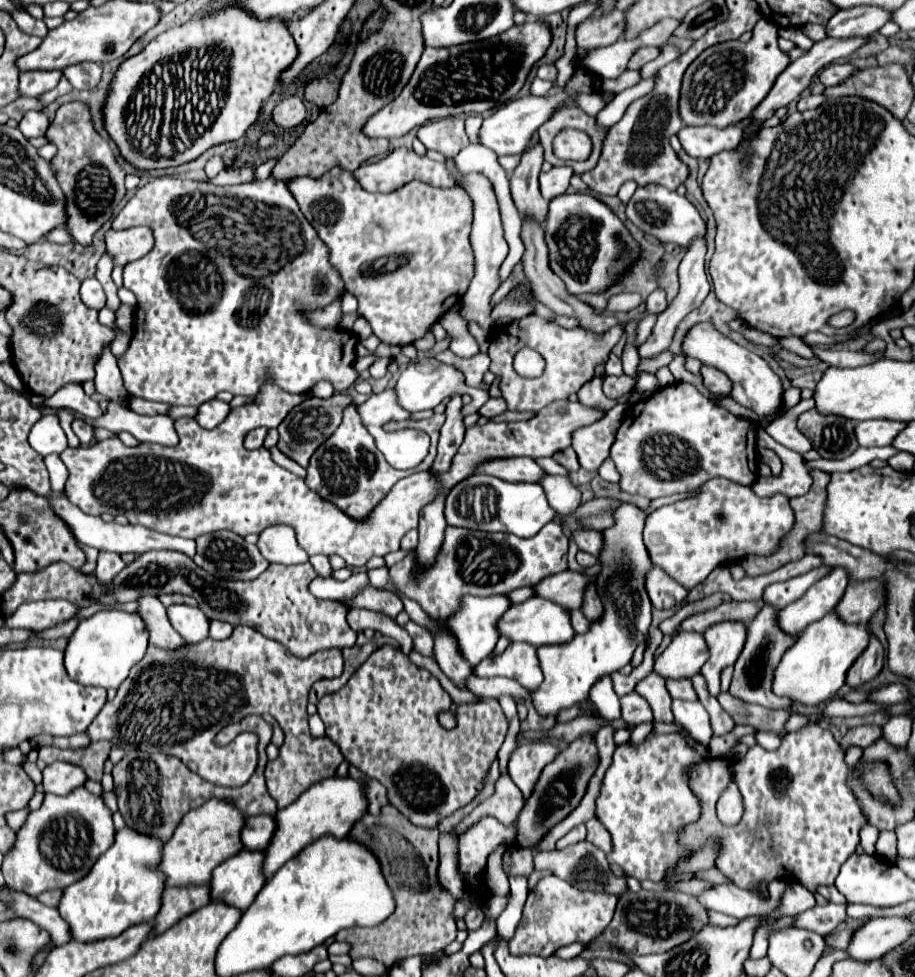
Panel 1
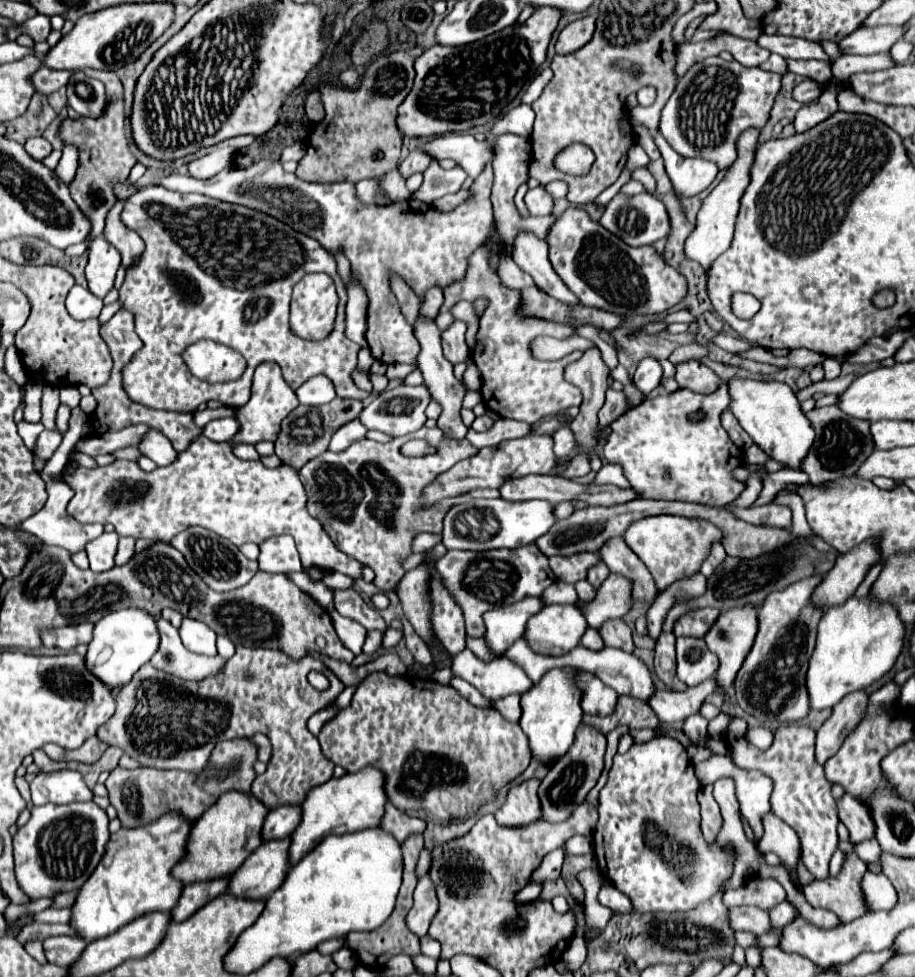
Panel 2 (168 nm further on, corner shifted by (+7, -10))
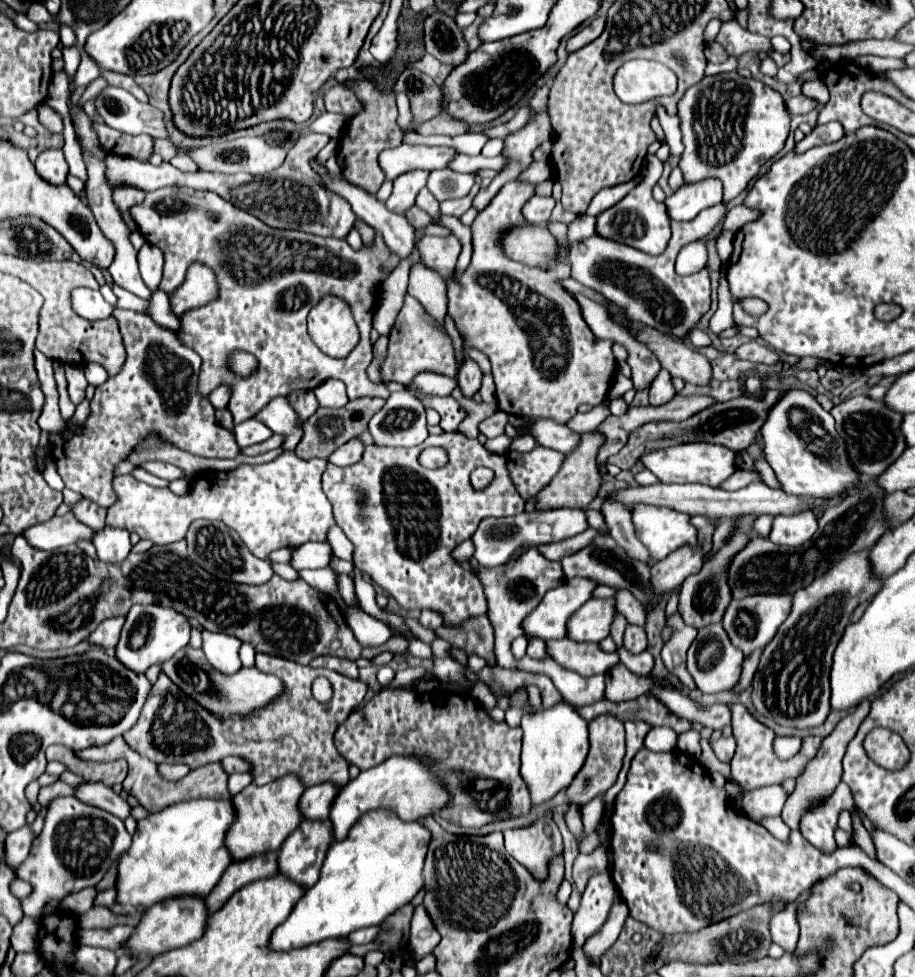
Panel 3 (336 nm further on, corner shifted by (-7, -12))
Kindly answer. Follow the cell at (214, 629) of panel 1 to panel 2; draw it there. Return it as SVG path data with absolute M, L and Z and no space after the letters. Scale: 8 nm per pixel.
M217 636L217 652L219 652L221 658L229 658L229 656L233 656L233 652L235 652L233 642L231 642L229 638L225 638L225 636Z

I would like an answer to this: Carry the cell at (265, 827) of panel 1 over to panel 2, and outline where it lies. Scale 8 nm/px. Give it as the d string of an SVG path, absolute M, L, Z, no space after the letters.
M281 806L277 810L271 810L261 828L263 842L287 838L293 832L293 826L297 826L297 818L301 818L299 806Z

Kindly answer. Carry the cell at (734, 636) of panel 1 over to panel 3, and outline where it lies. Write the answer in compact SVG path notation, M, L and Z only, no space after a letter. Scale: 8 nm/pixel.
M753 594L741 600L731 600L723 616L723 628L731 636L731 642L749 656L757 648L765 648L775 636L777 628L791 612L791 594Z

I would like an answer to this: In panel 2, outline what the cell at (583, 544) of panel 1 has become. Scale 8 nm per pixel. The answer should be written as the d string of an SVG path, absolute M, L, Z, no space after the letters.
M599 560L595 566L591 566L591 568L589 568L589 572L587 572L587 580L597 588L597 586L607 578L607 574L609 574L607 564L605 564L603 560Z

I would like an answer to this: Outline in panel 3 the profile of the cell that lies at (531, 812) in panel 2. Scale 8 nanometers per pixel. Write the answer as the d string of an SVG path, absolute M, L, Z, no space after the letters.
M547 814L529 828L505 830L505 850L541 882L549 874L549 862L563 854L563 840L551 814Z

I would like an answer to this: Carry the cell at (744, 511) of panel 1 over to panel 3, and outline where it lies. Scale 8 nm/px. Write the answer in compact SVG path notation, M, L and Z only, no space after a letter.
M635 504L631 508L631 514L633 514L633 524L635 524L635 534L645 544L645 548L649 550L653 560L663 560L667 554L671 554L675 548L679 548L683 544L691 544L691 546L697 544L697 532L689 524L689 516L683 512L675 512L675 510L663 508L663 506Z

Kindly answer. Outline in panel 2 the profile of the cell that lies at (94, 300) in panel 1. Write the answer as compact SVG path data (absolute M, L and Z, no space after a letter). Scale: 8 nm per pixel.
M77 284L71 288L71 292L67 296L67 312L75 320L97 318L101 308L103 308L103 302L97 296L93 296L87 288L77 286Z

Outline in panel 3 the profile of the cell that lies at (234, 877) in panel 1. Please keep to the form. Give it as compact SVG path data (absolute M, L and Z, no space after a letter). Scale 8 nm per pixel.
M329 818L327 820L303 820L303 822L305 822L305 834L303 834L303 826L299 826L283 842L283 848L279 850L279 870L291 880L295 880L297 884L301 884L303 888L311 888L319 880L319 872L325 862L327 848L333 842L333 826Z

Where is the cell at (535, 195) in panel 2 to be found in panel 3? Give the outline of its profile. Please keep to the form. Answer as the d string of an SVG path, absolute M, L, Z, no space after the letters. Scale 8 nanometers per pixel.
M533 196L527 200L527 204L521 208L523 218L529 224L547 224L551 210L555 206L553 198L541 198L541 196Z

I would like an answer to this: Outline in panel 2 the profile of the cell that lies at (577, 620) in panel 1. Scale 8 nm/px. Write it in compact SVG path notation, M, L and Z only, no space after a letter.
M587 628L587 630L585 630L585 634L583 634L583 638L581 638L581 644L583 644L585 648L589 648L589 650L601 650L601 648L603 648L601 636L599 636L597 630L593 630L593 628Z

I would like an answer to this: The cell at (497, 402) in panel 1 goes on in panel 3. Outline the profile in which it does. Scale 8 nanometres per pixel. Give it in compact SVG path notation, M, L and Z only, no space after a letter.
M495 412L479 424L479 432L485 438L495 438L495 436L501 436L505 432L505 424L507 424L507 414L505 412Z

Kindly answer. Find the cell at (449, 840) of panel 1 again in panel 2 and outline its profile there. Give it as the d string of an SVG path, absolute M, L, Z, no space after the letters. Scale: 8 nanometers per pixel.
M429 874L421 876L417 882L417 888L415 888L413 908L407 914L409 930L413 930L417 936L425 936L433 916L437 914L437 908L439 908L439 902L437 902L437 894L435 894L435 882L431 880Z

